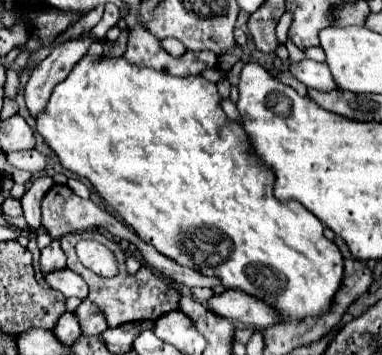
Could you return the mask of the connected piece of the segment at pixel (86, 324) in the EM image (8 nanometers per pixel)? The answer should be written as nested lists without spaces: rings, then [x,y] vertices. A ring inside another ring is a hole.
[[[83,299],[83,303],[75,309],[75,315],[79,319],[83,335],[101,335],[107,329],[101,311],[95,305],[91,305],[91,301],[87,299]]]

